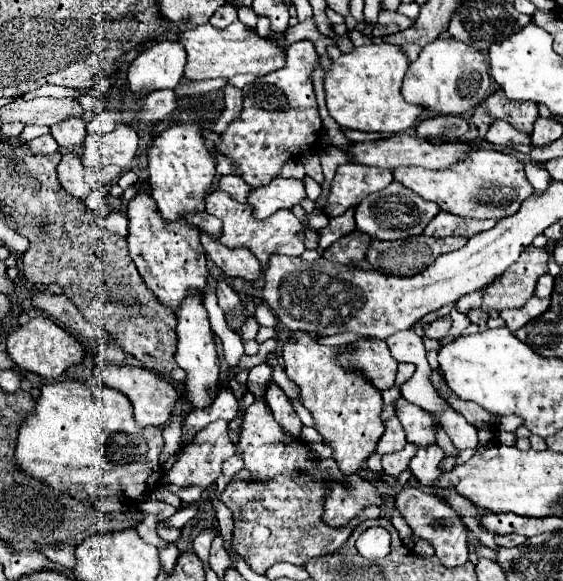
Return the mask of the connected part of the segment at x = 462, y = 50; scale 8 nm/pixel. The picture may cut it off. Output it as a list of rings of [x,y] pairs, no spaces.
[[[437,38],[419,52],[415,62],[409,64],[401,94],[407,102],[421,104],[437,114],[459,116],[473,110],[489,94],[489,84],[491,76],[487,60],[479,50],[473,50],[473,46],[455,38]]]

